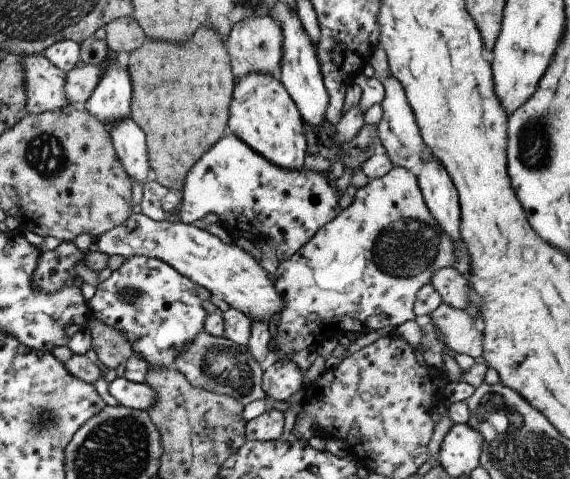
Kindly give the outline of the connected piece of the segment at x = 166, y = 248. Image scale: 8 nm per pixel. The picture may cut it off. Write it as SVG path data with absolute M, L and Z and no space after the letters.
M139 212L129 216L124 223L99 235L95 243L98 251L108 256L144 256L164 261L180 275L200 285L208 293L220 297L226 305L237 309L251 322L269 322L282 309L282 297L274 291L273 282L268 279L266 270L256 263L254 256L232 243L222 243L218 237L194 225L171 219L156 223Z

